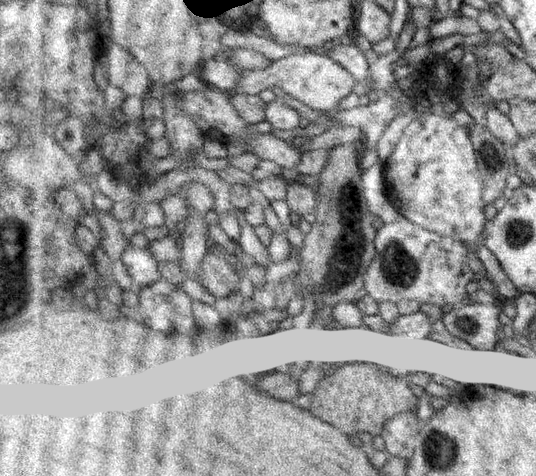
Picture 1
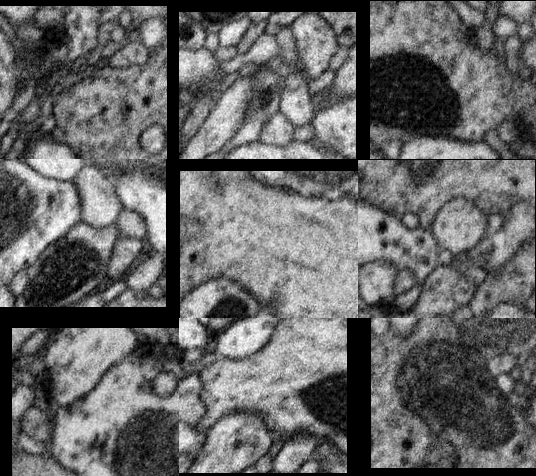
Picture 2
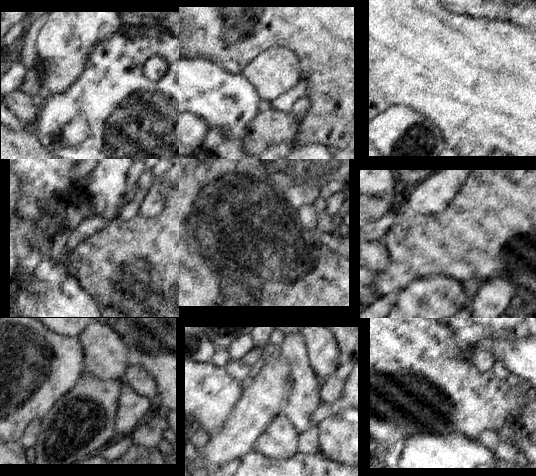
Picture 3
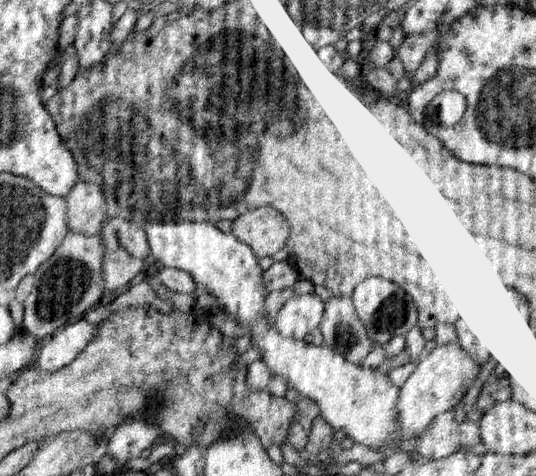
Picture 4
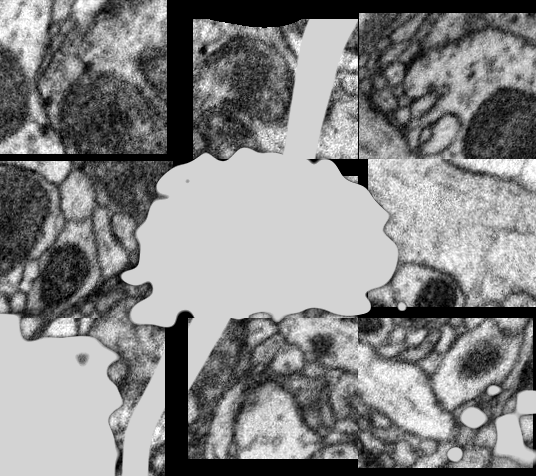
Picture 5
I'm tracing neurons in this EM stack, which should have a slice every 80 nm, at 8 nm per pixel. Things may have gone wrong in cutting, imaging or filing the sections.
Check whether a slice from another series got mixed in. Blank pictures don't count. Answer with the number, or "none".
1

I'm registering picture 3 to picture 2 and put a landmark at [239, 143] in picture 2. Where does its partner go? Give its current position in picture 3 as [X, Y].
[246, 459]

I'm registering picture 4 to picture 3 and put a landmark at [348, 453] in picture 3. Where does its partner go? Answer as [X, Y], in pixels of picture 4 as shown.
[513, 449]

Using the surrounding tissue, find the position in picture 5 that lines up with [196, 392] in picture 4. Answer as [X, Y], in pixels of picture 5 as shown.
[225, 373]

